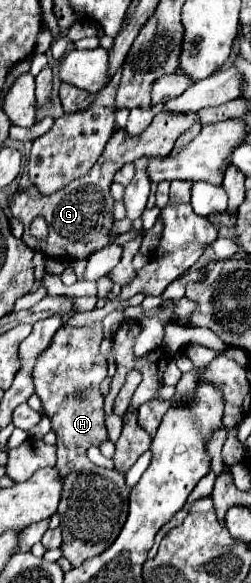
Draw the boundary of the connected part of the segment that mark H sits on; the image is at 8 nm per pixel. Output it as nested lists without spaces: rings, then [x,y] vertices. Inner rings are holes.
[[[101,323],[87,327],[65,325],[55,333],[53,343],[33,369],[35,393],[41,399],[43,413],[51,419],[51,427],[57,433],[57,469],[65,477],[65,491],[57,509],[63,531],[61,551],[73,567],[103,553],[119,535],[129,511],[125,477],[119,471],[93,465],[85,455],[91,445],[101,445],[108,439],[103,395],[99,391],[101,381],[107,377],[107,361],[99,353],[101,339]]]

